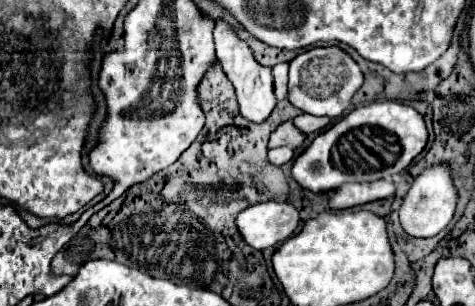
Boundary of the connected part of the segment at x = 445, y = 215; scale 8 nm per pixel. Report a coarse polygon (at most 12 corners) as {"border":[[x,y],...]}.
{"border":[[448,166],[424,170],[400,206],[402,230],[432,238],[450,224]]}

